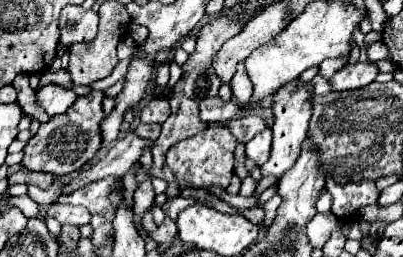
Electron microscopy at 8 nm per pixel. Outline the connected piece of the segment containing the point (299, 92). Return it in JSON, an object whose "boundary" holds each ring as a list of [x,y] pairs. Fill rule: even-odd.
{"boundary":[[[296,81],[284,85],[276,95],[274,95],[274,125],[272,125],[272,151],[270,151],[270,159],[260,167],[262,177],[276,177],[276,181],[282,179],[282,175],[294,167],[296,159],[300,157],[302,151],[302,143],[306,139],[308,133],[308,121],[312,115],[312,107],[310,107],[310,91],[306,85],[296,87]]]}

